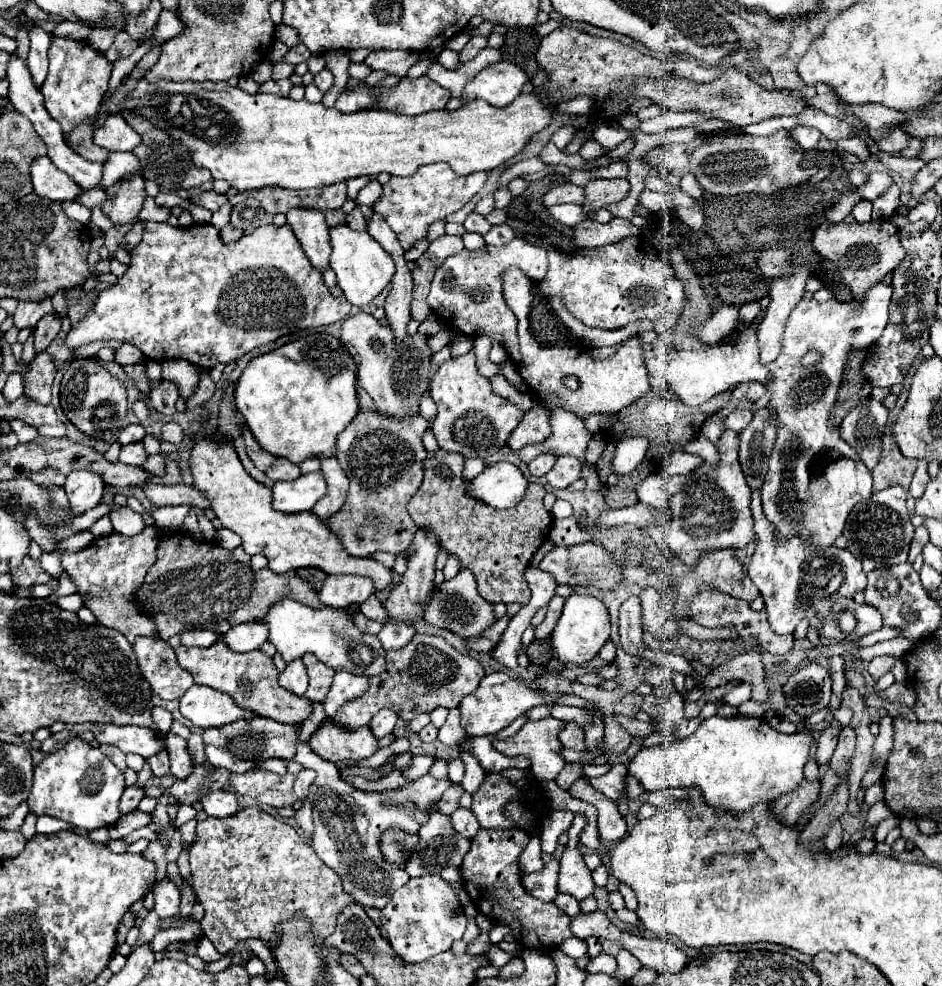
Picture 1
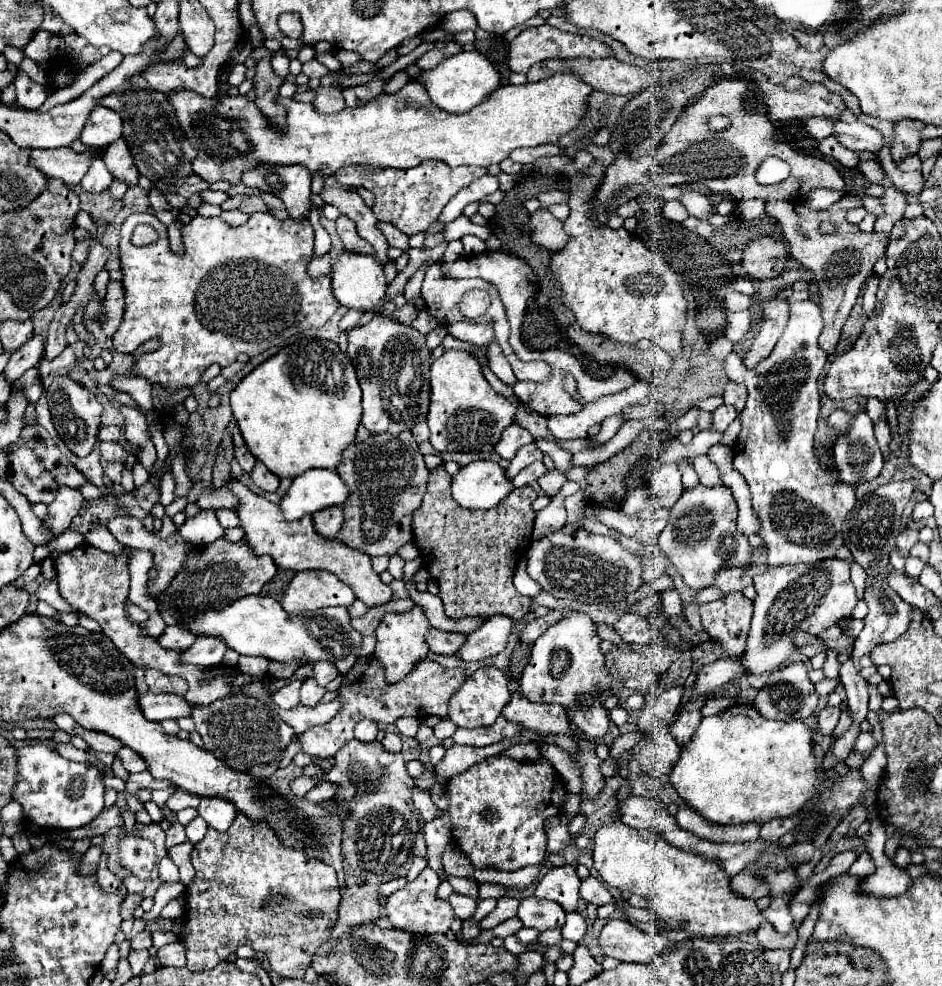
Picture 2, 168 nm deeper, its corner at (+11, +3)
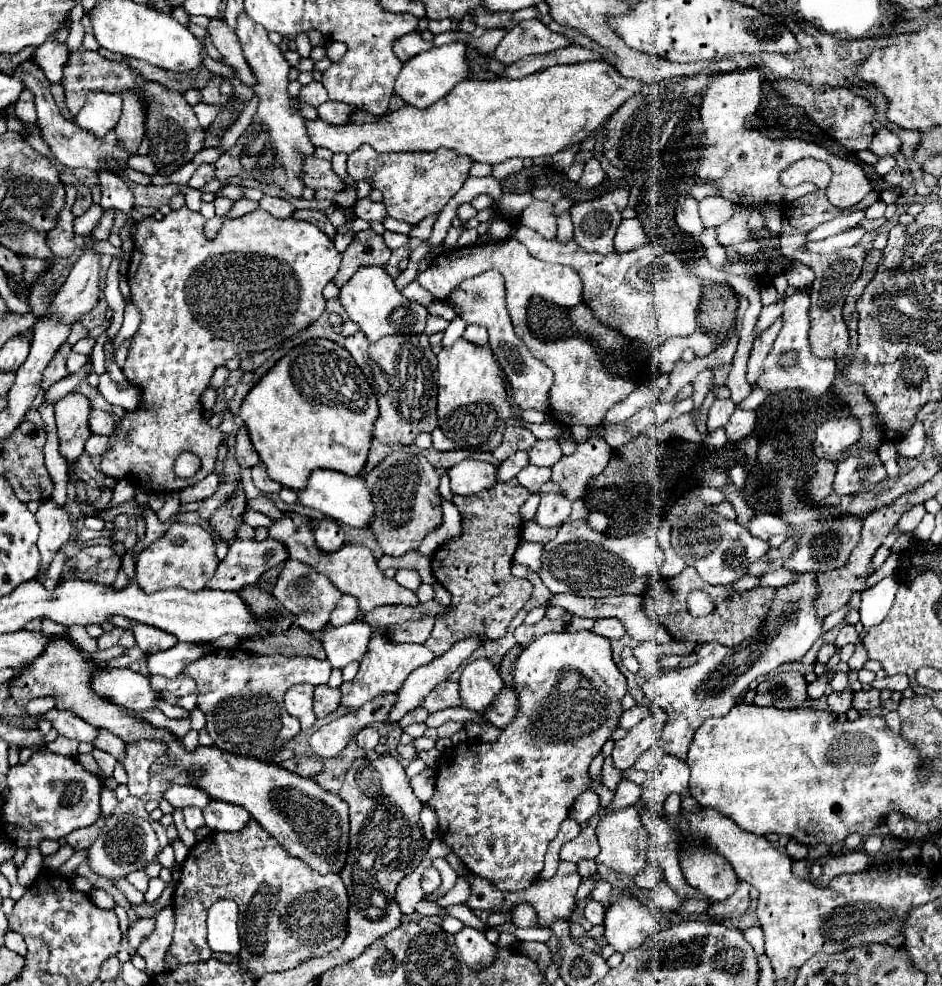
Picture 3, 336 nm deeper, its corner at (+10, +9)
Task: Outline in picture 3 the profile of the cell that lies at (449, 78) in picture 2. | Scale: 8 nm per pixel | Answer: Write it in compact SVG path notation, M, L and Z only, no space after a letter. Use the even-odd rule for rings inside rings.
M448 43L442 47L432 47L430 51L418 53L416 57L410 57L410 61L404 63L404 67L396 79L394 93L398 97L402 97L404 103L424 109L426 105L432 105L438 99L442 99L446 93L450 93L450 89L456 83L464 81L466 75L468 75L466 45L464 43Z

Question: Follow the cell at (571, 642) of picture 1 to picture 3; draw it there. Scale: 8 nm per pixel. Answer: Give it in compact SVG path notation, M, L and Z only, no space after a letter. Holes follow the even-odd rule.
M580 631L580 633L546 633L546 635L538 637L534 643L530 643L520 653L520 657L516 661L514 687L516 687L516 693L518 693L518 713L516 713L514 721L508 727L502 729L498 741L494 741L494 743L462 743L462 745L456 745L452 749L444 751L442 757L440 757L440 763L436 767L434 795L426 801L426 805L436 811L440 839L446 841L452 847L452 851L464 861L464 865L472 873L488 879L500 891L522 891L522 889L528 889L538 879L538 875L542 873L546 847L556 837L556 833L560 829L560 823L564 819L568 819L568 811L570 811L574 799L578 795L582 795L584 791L588 791L588 767L590 767L592 759L600 753L600 749L604 747L604 743L612 737L614 729L618 727L618 721L620 721L620 715L622 715L620 701L622 701L622 697L628 691L626 677L620 673L620 669L612 661L610 639L600 637L600 635L592 633L592 631Z

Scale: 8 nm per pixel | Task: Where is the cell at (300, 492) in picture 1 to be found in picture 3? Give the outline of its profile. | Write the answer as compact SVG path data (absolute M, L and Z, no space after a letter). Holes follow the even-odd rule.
M314 471L310 475L308 487L304 491L298 491L300 503L308 509L314 509L338 523L350 525L354 529L368 529L370 521L374 517L374 503L372 503L372 493L366 487L362 477L346 477L344 473L338 471Z

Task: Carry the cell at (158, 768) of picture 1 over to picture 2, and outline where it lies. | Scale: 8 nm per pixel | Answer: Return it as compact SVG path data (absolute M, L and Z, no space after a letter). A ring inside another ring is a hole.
M121 747L121 751L117 753L117 757L121 759L123 767L129 771L129 773L139 773L139 771L145 771L145 759L141 759L141 755L137 755L135 751L129 751L129 747Z

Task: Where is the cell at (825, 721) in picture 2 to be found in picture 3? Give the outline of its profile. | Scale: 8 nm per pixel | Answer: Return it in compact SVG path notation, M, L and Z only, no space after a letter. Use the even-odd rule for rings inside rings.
M850 689L844 691L832 691L828 695L828 707L832 713L846 713L852 707L852 697L854 693Z

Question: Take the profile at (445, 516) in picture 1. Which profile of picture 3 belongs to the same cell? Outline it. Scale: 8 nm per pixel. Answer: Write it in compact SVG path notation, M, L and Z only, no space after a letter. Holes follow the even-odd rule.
M516 479L506 481L506 483L496 483L490 489L482 491L482 497L454 497L454 505L462 513L462 535L458 539L448 541L442 545L434 555L432 555L432 569L438 579L450 593L452 593L452 603L450 603L450 613L442 619L436 621L430 637L426 639L426 647L440 657L446 653L454 643L464 641L464 637L480 637L480 643L488 639L502 639L506 635L506 629L510 621L516 617L516 613L524 607L524 603L532 595L532 583L528 579L518 579L510 573L512 567L512 557L520 541L522 533L522 521L520 521L520 507L522 503L530 497L530 493L518 485Z

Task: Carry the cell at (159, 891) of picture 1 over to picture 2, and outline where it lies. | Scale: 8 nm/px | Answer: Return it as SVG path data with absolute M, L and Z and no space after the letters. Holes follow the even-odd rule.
M127 835L118 841L118 851L123 865L131 867L131 873L142 881L150 879L158 862L156 846L139 835Z

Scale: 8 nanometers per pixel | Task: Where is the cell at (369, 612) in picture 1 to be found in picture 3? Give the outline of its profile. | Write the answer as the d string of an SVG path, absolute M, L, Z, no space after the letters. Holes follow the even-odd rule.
M342 595L338 605L334 607L334 611L330 613L328 623L334 627L340 627L340 625L356 621L356 617L358 617L358 599L352 595Z

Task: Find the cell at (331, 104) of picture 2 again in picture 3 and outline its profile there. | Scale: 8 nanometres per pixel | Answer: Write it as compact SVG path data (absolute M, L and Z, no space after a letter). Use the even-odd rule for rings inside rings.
M312 81L310 85L302 87L302 91L300 91L298 97L300 97L304 103L312 105L312 107L318 107L318 105L322 105L324 101L328 101L328 93L326 93L326 89L324 89L324 85L322 85L320 81Z

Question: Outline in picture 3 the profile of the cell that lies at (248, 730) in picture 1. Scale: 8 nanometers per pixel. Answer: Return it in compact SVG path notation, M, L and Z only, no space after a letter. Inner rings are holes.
M214 649L206 657L190 663L184 675L192 677L198 685L198 709L206 715L206 731L214 745L226 753L266 757L278 745L300 733L298 719L288 715L284 707L284 693L298 683L324 685L328 683L330 671L330 661L320 661L310 655L266 657L244 649Z

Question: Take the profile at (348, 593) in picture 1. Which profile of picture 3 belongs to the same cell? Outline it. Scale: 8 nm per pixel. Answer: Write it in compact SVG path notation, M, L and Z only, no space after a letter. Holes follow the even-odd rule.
M288 559L278 575L278 581L276 581L276 587L272 589L272 595L288 609L292 611L296 617L298 617L298 623L302 629L314 633L314 631L320 631L328 625L328 617L334 609L334 605L338 603L340 599L340 591L330 583L328 577L324 575L318 575L318 573L310 573L310 567L300 563L300 561L292 561Z

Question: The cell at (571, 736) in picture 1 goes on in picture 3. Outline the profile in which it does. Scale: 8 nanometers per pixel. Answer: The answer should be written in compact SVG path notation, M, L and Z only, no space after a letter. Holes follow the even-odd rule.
M502 689L498 693L498 697L494 699L494 705L486 711L482 711L482 717L494 725L494 727L504 727L508 725L508 721L514 719L516 715L516 709L518 709L518 695L514 689Z

